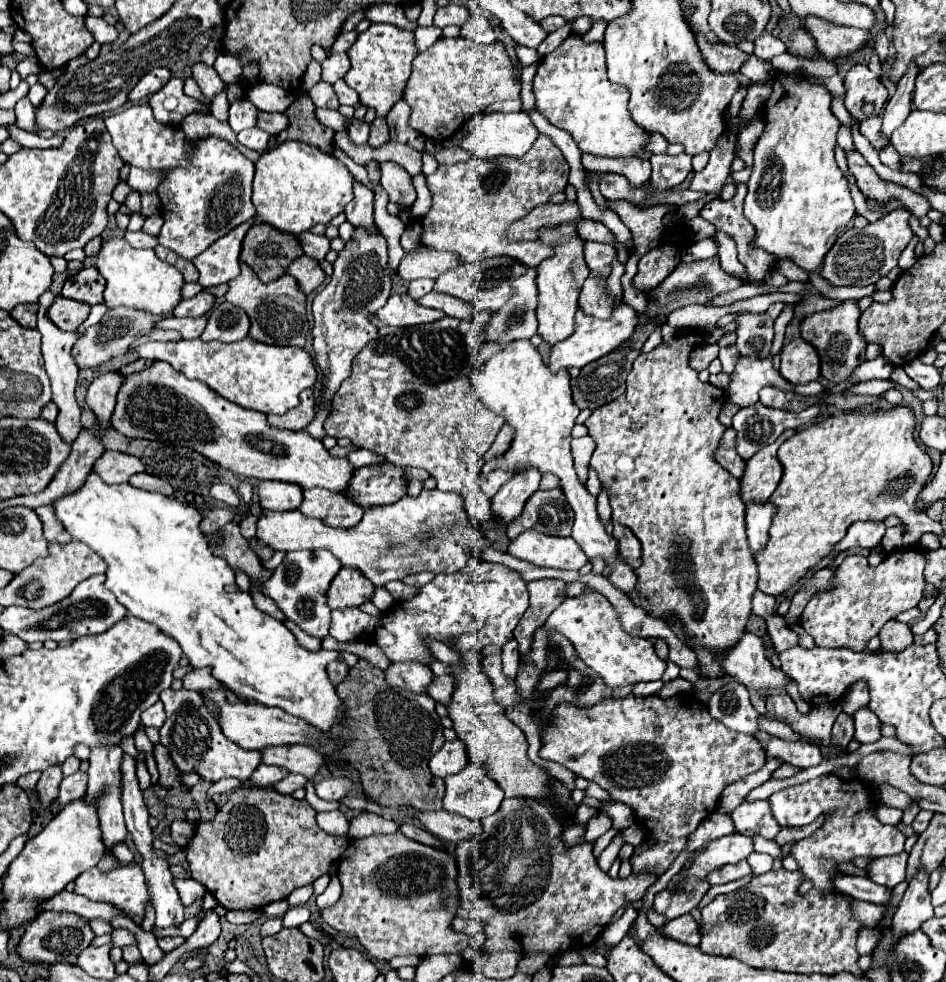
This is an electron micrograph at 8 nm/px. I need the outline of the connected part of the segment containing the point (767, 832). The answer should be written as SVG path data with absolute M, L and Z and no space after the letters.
M766 800L742 802L736 810L730 812L730 818L734 822L736 832L750 838L758 834L766 840L774 840L776 834L780 832L780 824L774 822L770 808L766 808Z

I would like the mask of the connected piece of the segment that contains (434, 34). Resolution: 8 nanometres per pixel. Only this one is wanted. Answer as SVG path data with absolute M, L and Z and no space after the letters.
M429 26L429 27L418 27L414 31L415 43L419 52L426 51L432 44L442 37L442 29Z

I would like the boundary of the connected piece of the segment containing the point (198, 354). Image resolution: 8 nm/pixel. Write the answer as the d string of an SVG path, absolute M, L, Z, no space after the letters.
M200 338L180 342L148 342L138 346L136 352L148 360L164 360L186 378L206 382L222 398L264 414L284 414L286 410L298 406L298 394L306 388L312 388L316 382L316 368L304 348L270 346L252 338L232 344L202 342Z

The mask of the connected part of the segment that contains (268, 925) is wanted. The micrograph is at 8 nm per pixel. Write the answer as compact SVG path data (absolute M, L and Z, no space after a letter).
M268 918L262 926L260 926L260 936L270 936L270 934L276 934L278 928L282 928L282 918Z

